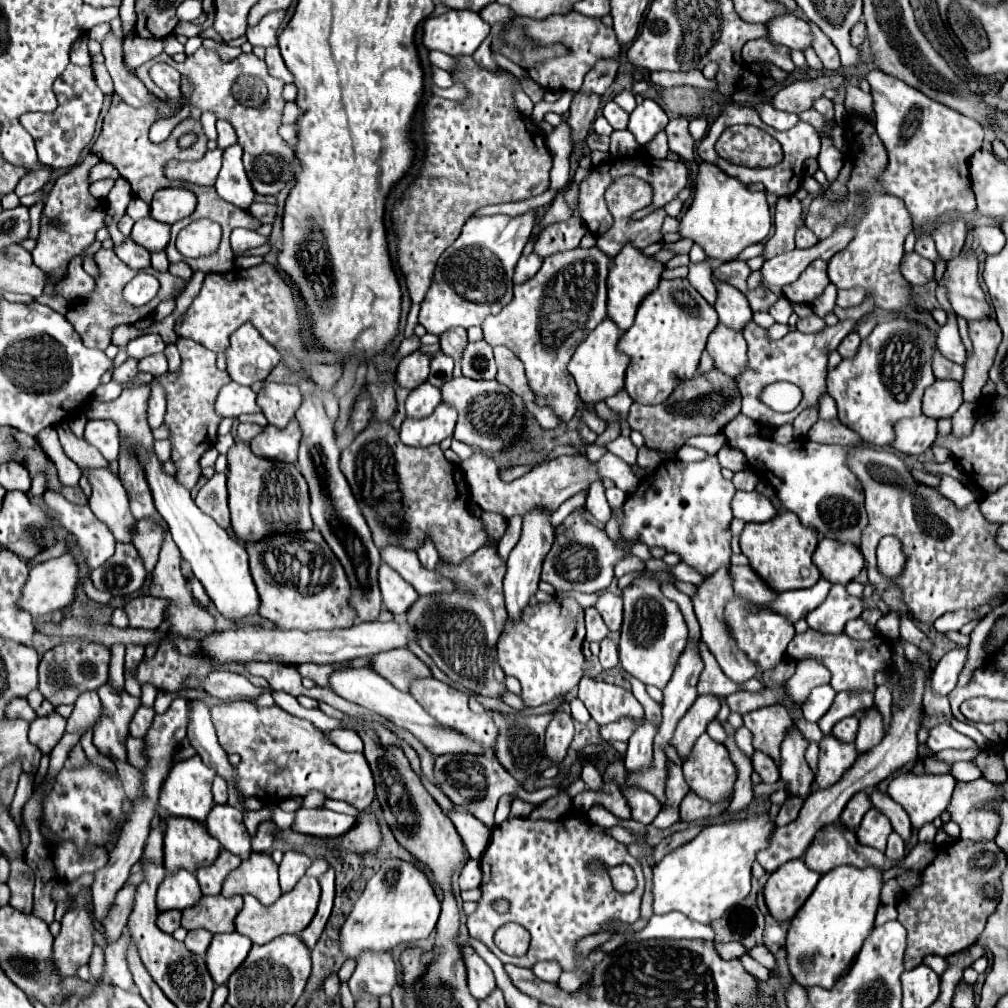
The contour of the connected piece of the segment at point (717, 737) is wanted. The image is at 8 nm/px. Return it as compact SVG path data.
M712 721L710 725L708 725L708 731L706 731L714 741L718 741L718 743L726 743L726 739L728 739L728 733L724 731L724 727L718 723L718 721Z

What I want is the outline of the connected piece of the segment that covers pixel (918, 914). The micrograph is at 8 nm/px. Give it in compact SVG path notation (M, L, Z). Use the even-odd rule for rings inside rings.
M958 839L938 847L938 857L924 869L922 885L910 891L898 903L898 921L908 931L908 945L904 953L904 969L910 971L922 963L928 955L950 957L982 935L986 919L992 915L998 893L1000 893L1000 847L994 839L988 841L966 841ZM978 853L988 853L996 861L992 867L978 867Z

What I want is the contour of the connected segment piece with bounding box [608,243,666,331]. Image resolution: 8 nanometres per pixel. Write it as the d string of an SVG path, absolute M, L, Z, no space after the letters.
M628 243L610 263L610 275L608 275L608 317L622 329L626 331L634 323L636 309L644 295L654 291L662 279L666 265L656 261L652 255L642 253L636 249L632 243Z

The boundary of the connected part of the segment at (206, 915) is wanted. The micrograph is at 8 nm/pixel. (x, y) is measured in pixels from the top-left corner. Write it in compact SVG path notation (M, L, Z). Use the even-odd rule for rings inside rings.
M222 895L202 897L196 905L182 911L182 927L208 929L210 933L232 933L234 919L242 909L242 897L234 895L230 899Z

